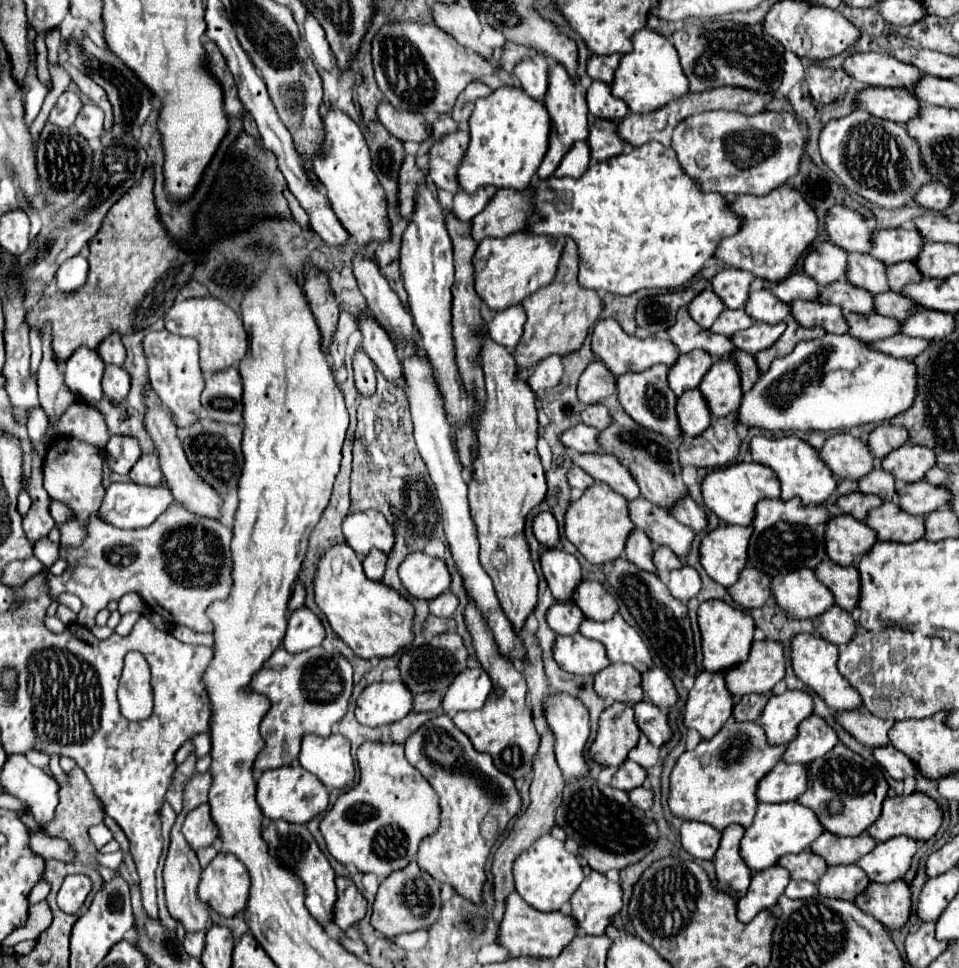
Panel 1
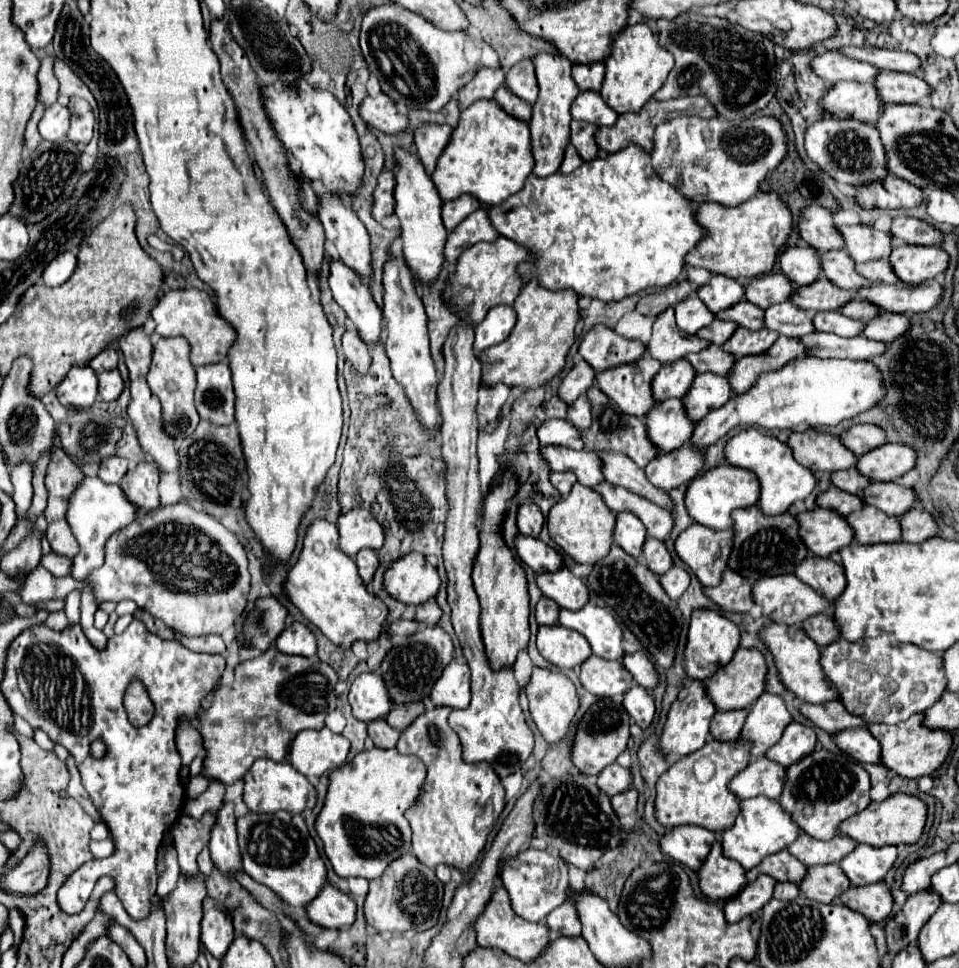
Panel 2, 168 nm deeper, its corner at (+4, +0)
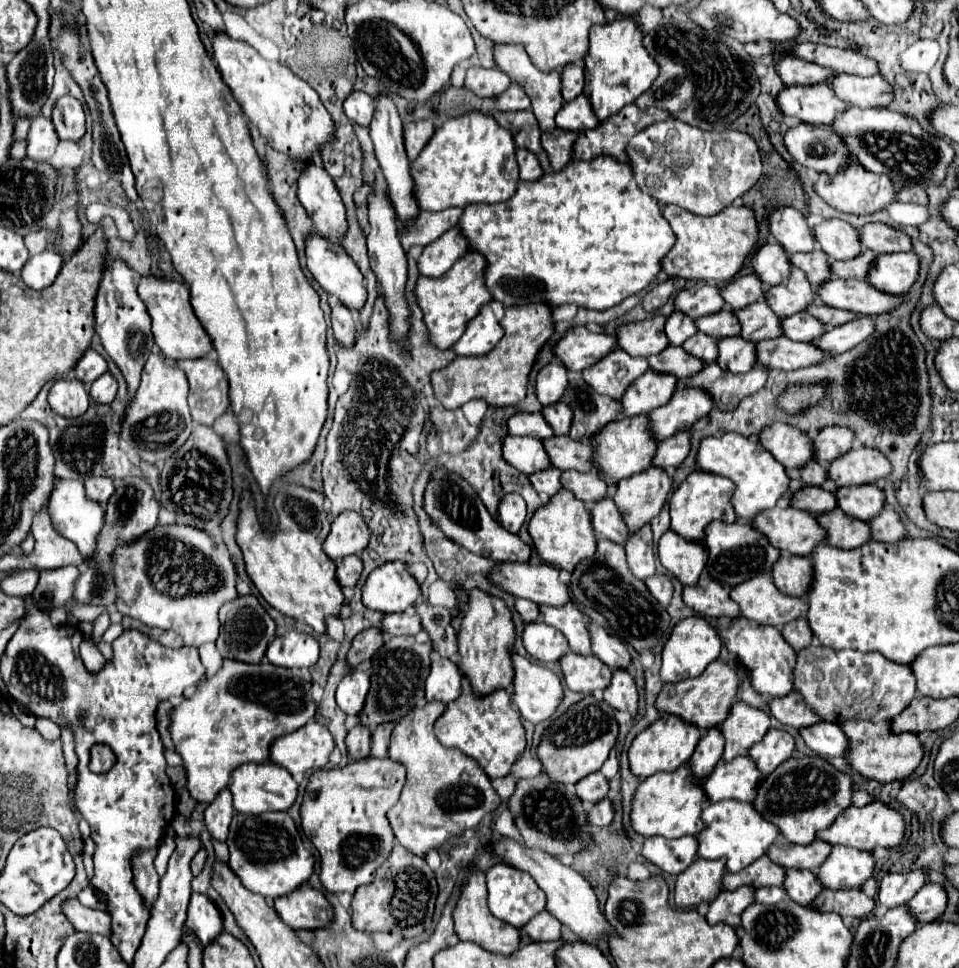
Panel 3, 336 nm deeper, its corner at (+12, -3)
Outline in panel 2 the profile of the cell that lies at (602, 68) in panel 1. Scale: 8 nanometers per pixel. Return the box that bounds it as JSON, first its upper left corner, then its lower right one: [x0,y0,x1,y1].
[573,61,605,91]

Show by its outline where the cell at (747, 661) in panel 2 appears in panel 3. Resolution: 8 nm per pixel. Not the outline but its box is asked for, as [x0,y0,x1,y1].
[655,660,741,728]

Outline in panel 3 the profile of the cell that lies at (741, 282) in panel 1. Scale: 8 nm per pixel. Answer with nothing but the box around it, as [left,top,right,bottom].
[675,284,725,320]

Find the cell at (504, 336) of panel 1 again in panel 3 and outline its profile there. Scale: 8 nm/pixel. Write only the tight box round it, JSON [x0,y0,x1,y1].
[453,304,503,356]

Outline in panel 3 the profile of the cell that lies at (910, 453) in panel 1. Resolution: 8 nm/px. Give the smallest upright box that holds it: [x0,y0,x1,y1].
[827,448,891,486]

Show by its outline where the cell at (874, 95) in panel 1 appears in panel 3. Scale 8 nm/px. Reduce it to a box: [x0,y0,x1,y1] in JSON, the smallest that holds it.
[777,84,847,126]

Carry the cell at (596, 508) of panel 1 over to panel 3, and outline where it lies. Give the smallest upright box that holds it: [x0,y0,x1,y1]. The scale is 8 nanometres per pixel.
[529,488,595,572]

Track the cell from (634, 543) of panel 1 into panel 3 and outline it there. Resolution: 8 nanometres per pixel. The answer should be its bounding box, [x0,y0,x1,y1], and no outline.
[589,496,629,544]

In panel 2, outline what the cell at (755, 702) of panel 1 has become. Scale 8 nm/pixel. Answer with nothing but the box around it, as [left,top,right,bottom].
[711,709,747,741]

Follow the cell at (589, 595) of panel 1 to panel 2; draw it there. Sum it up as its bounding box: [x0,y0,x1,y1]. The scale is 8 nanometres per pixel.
[537,567,589,611]

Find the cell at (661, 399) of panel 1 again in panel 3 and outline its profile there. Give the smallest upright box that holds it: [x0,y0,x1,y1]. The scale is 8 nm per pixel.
[583,348,647,400]

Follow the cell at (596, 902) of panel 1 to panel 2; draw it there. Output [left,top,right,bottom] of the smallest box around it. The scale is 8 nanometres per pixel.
[547,899,581,937]

